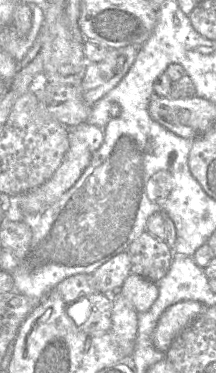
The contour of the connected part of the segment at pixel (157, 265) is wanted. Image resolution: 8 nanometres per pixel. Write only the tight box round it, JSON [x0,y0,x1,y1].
[128,230,174,282]

